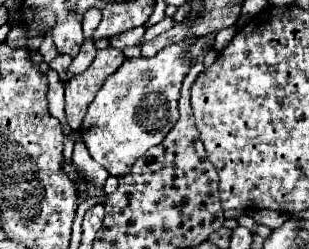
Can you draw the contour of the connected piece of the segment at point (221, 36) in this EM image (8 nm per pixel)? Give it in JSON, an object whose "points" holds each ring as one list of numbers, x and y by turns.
{"points":[[231,26,231,28,225,28,223,32,219,32,217,36,215,36,215,50,217,52,221,52,229,42,231,42,231,38,235,36,235,32,237,32,237,26]]}

